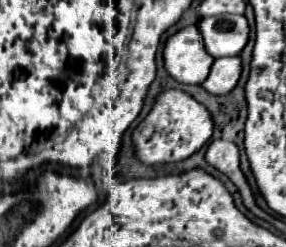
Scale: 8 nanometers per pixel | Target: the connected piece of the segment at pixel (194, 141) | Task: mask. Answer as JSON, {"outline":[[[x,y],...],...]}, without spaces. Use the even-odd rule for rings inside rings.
{"outline":[[[169,89],[169,91],[159,93],[143,123],[153,125],[153,129],[155,129],[151,139],[145,143],[147,147],[135,147],[135,157],[143,165],[161,165],[161,163],[183,161],[183,159],[191,157],[195,151],[199,151],[213,133],[213,121],[211,121],[209,111],[181,89]]]}

